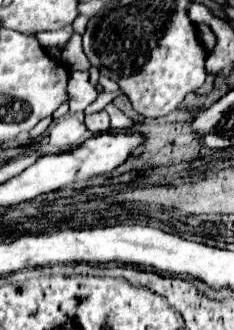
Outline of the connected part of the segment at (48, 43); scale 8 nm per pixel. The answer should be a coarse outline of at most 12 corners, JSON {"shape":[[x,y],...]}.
{"shape":[[72,26],[35,34],[47,48],[60,48],[70,39]]}

